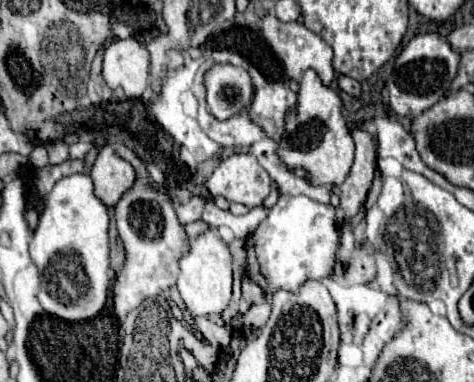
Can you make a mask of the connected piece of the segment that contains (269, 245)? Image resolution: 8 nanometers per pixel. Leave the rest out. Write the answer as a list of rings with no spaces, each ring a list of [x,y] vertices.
[[[282,194],[268,210],[268,216],[250,234],[246,244],[254,250],[258,264],[258,274],[252,274],[252,280],[264,290],[266,296],[272,296],[276,290],[298,294],[306,280],[322,280],[332,272],[338,248],[334,208],[312,202],[306,196]]]

